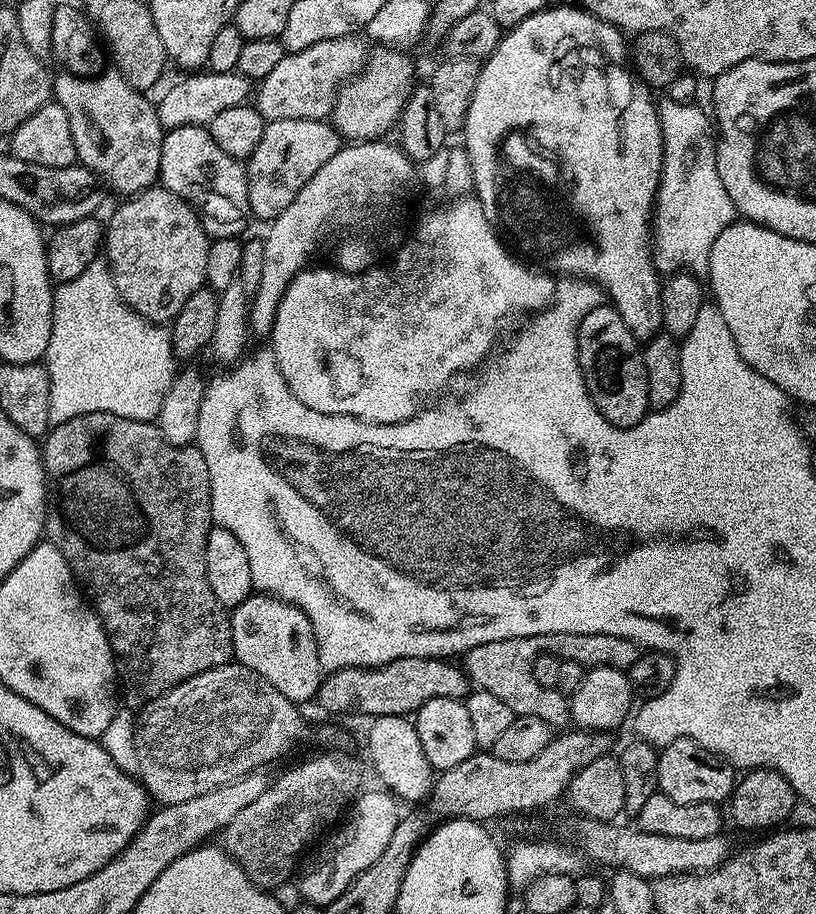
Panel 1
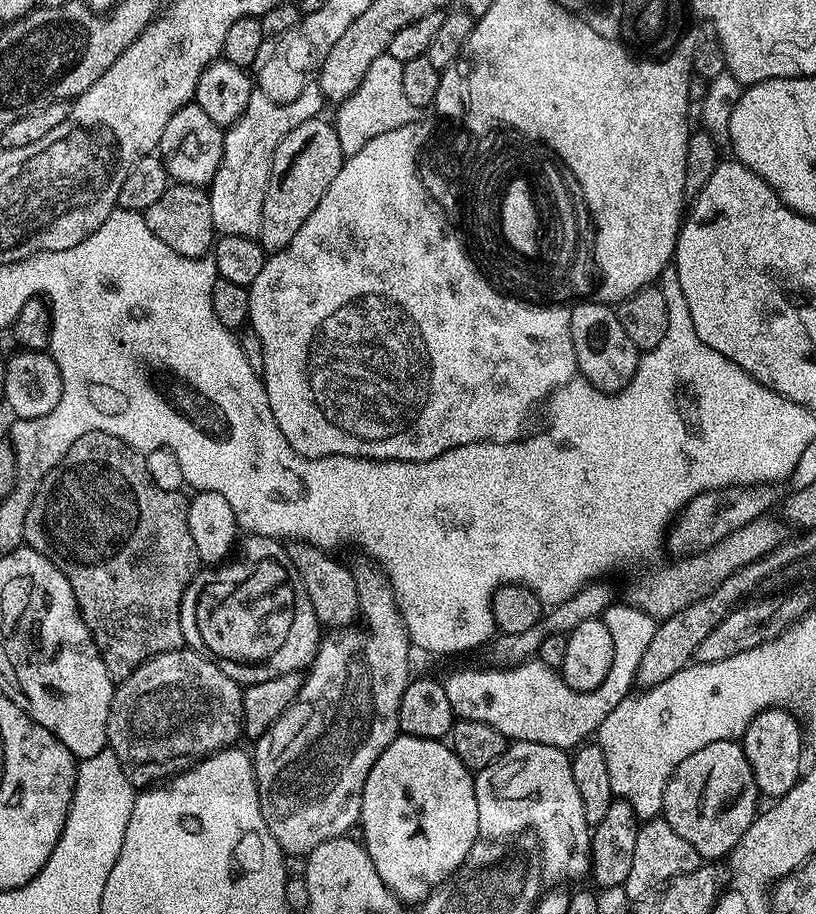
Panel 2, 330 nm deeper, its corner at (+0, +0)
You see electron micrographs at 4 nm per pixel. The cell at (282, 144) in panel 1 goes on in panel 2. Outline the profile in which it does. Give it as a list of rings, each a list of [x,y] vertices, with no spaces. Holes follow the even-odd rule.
[[[324,118],[302,122],[302,126],[294,126],[294,130],[290,130],[290,134],[282,138],[272,159],[272,173],[266,190],[266,202],[262,206],[262,230],[258,239],[265,253],[281,252],[283,248],[290,246],[294,234],[302,230],[302,222],[306,222],[306,218],[314,214],[314,206],[318,206],[318,202],[322,202],[322,194],[330,190],[330,182],[334,182],[338,170],[342,170],[345,159],[342,146],[338,142],[335,123],[328,121],[327,124]]]

